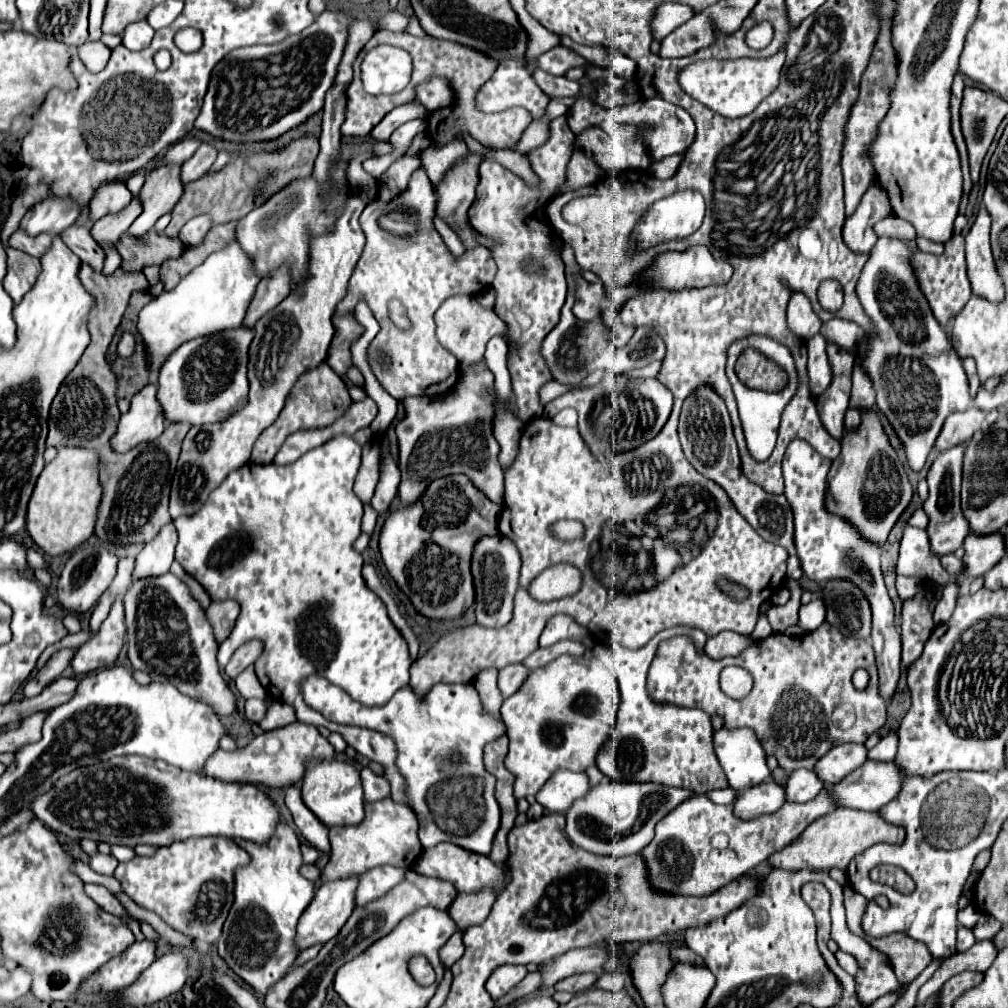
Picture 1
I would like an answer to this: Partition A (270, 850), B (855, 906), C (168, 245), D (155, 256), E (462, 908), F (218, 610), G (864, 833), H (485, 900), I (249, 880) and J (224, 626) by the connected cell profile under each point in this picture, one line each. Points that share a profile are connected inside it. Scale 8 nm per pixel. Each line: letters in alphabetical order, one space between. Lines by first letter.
A I
B
C D
E H
F J
G

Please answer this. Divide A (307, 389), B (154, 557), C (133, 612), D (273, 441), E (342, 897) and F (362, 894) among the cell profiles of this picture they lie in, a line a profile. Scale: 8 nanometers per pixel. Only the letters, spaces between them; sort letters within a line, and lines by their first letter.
A D
B
C
E
F

